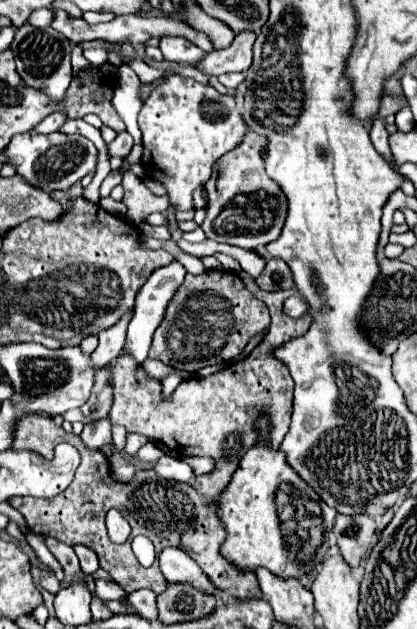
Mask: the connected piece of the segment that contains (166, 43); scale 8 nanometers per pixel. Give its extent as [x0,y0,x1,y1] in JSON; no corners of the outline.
[160,37,204,65]

